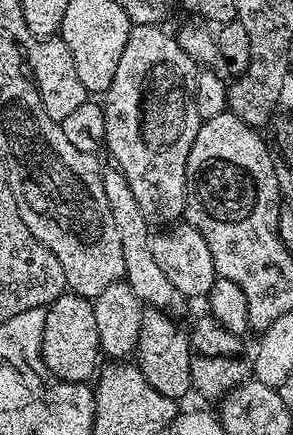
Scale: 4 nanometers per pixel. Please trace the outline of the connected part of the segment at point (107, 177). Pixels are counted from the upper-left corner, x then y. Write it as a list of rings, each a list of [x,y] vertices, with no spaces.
[[[109,167],[102,172],[101,178],[103,195],[107,195],[107,207],[111,207],[111,215],[115,219],[115,227],[123,243],[124,280],[128,281],[131,291],[135,291],[135,295],[146,306],[173,311],[177,304],[182,304],[181,292],[175,287],[175,283],[171,283],[171,279],[167,279],[167,275],[163,275],[159,263],[155,263],[151,226],[143,215],[130,184],[127,183],[127,175],[123,175],[121,169]]]

